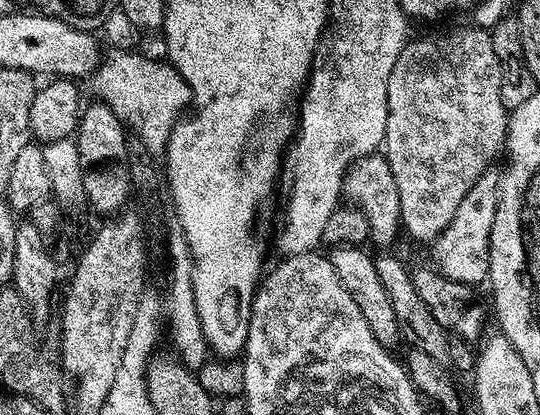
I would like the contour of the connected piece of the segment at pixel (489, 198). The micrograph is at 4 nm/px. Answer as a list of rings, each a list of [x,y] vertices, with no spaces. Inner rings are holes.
[[[489,167],[479,178],[479,182],[475,182],[475,186],[471,186],[471,190],[467,190],[467,195],[463,197],[463,202],[459,202],[459,207],[455,210],[455,218],[451,218],[447,230],[443,230],[443,234],[433,241],[431,245],[431,251],[433,251],[432,267],[443,273],[447,278],[470,286],[486,283],[489,275],[489,239],[491,238],[491,225],[495,222],[497,185],[500,183],[501,172],[496,167]]]

